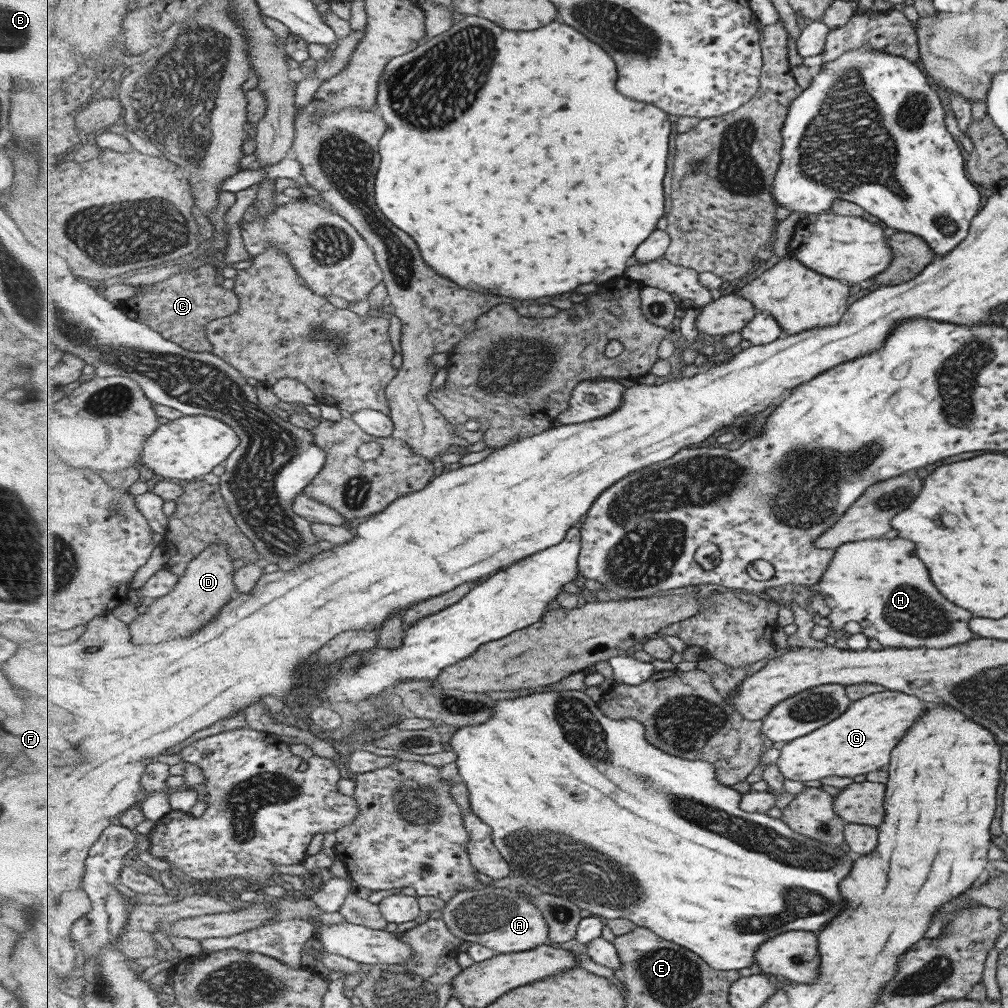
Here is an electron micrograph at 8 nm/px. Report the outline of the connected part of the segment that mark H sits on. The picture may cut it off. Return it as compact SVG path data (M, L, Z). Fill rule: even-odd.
M903 538L859 540L833 549L833 559L816 586L830 609L826 620L837 628L842 628L845 622L857 622L860 633L877 640L882 648L949 648L977 637L967 628L973 614L943 598L933 586L927 568L915 556L913 542Z

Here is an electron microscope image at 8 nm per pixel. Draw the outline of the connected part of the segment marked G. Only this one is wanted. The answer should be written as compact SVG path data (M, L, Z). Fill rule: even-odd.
M887 689L853 701L851 706L853 708L849 708L849 712L841 716L841 720L833 720L833 724L816 728L782 748L777 766L786 780L802 783L821 781L821 778L829 776L853 779L885 766L891 748L903 736L907 724L913 724L913 720L917 720L917 716L921 716L921 712L925 710L925 704L921 700L902 692L889 692Z

